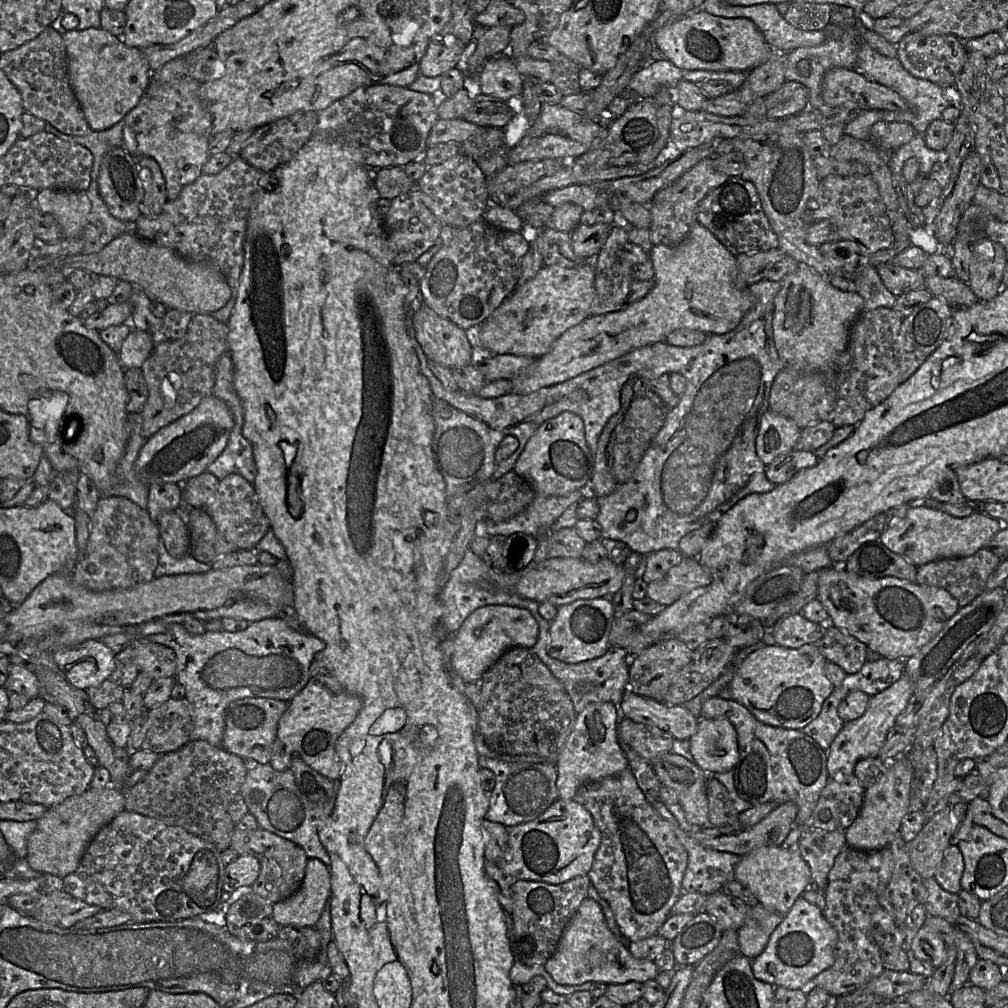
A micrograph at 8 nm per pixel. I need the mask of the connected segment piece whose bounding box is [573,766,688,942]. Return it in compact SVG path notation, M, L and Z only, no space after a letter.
M629 766L615 775L583 784L577 790L573 800L581 804L585 809L590 812L594 824L601 833L601 843L595 853L592 867L587 876L593 887L597 890L600 897L608 902L610 908L614 913L614 917L620 932L631 942L636 942L657 934L660 927L671 915L672 907L682 894L682 880L688 863L688 854L684 846L681 844L676 834L674 833L671 824L667 820L662 818L661 815L646 800L643 792L638 787L636 779Z

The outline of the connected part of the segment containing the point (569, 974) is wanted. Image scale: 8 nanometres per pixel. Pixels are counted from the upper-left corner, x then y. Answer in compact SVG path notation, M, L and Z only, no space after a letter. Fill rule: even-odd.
M585 898L570 920L559 940L553 956L545 963L545 970L553 980L564 986L585 982L624 984L655 980L660 970L654 961L637 959L610 931L601 907L593 899Z

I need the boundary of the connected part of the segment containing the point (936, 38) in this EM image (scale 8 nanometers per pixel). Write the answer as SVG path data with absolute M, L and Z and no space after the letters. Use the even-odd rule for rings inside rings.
M910 32L897 44L897 58L911 75L930 81L941 88L955 85L967 59L964 42L953 35L924 35Z

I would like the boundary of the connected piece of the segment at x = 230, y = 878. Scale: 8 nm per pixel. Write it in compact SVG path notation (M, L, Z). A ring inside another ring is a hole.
M240 855L226 865L223 890L232 893L240 887L252 886L260 873L260 862L252 855Z

